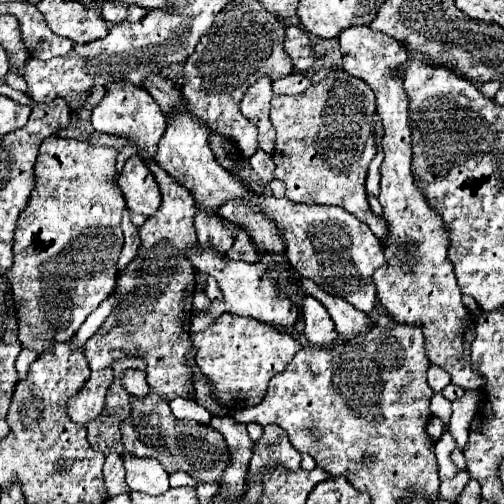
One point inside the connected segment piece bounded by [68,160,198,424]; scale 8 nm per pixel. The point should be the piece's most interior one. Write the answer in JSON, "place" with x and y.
{"place":[150,319]}

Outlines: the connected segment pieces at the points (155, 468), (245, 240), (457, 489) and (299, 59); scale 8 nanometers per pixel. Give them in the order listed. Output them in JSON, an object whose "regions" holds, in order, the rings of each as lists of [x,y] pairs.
{"regions":[[[[122,454],[122,458],[126,468],[126,484],[130,490],[136,490],[148,496],[160,496],[170,488],[168,472],[160,468],[160,462],[152,458],[136,458],[130,454]]],[[[228,224],[228,228],[230,230],[236,230],[236,234],[234,234],[234,246],[228,250],[226,256],[230,260],[244,260],[244,262],[252,262],[252,264],[260,262],[260,254],[256,252],[250,236],[244,230],[236,228],[234,224]]],[[[462,470],[458,476],[454,476],[454,478],[446,480],[446,482],[442,482],[440,494],[442,494],[442,496],[448,496],[448,500],[458,500],[458,496],[460,496],[460,492],[462,492],[462,488],[466,486],[468,480],[470,480],[468,472]]],[[[288,26],[288,28],[286,28],[284,50],[286,50],[286,54],[290,56],[292,66],[294,66],[296,70],[308,70],[308,68],[316,62],[306,32],[302,32],[302,30],[296,28],[296,26]]]]}

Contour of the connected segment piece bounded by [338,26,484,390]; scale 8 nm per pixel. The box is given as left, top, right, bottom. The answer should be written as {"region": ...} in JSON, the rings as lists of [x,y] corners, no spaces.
{"region":[[[370,26],[350,28],[338,36],[340,50],[344,56],[344,70],[360,80],[364,80],[376,94],[376,112],[384,126],[382,150],[382,192],[380,204],[384,206],[384,218],[388,222],[386,248],[386,268],[378,268],[372,276],[380,304],[398,324],[420,326],[424,330],[426,356],[430,364],[444,368],[452,384],[464,390],[480,390],[480,376],[472,372],[470,366],[470,344],[474,340],[474,320],[460,300],[460,288],[454,276],[452,262],[448,260],[448,234],[444,222],[432,208],[428,208],[424,196],[414,184],[410,170],[412,146],[410,146],[410,120],[408,104],[404,104],[404,90],[396,76],[388,76],[396,64],[408,58],[406,48],[392,40],[388,34],[372,32]]]}

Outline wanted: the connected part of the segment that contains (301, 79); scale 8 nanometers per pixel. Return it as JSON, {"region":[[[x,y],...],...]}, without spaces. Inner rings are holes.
{"region":[[[292,72],[284,80],[274,82],[274,94],[302,94],[310,86],[310,80],[302,72]]]}

